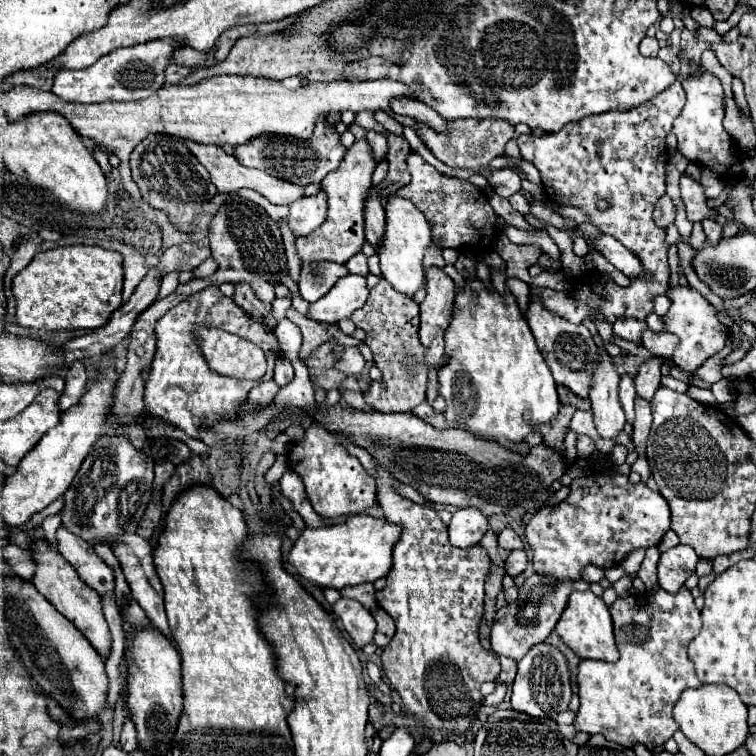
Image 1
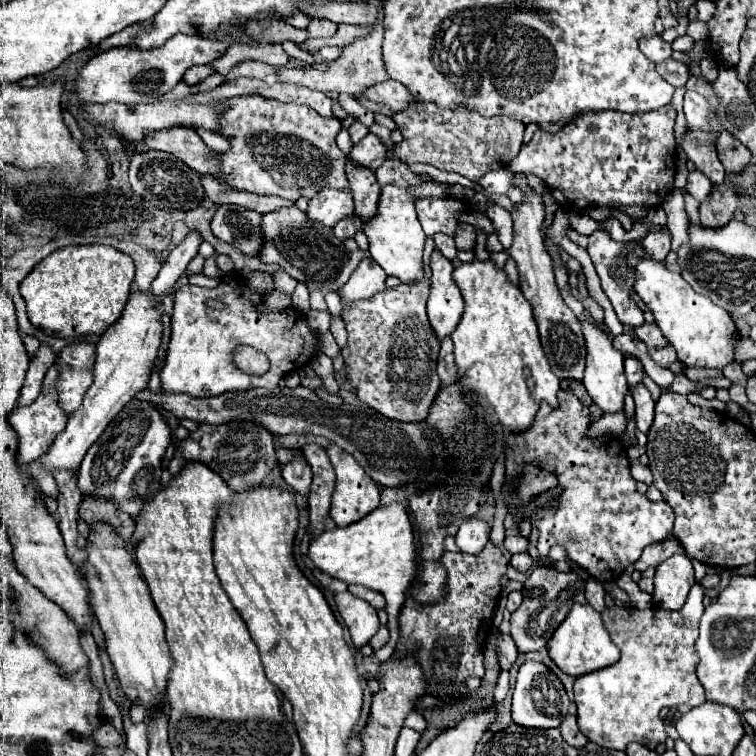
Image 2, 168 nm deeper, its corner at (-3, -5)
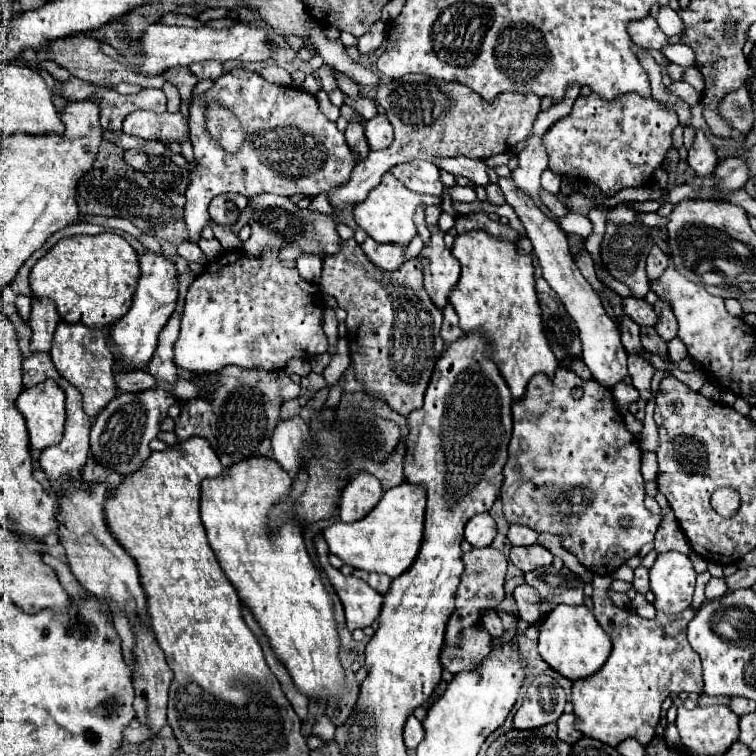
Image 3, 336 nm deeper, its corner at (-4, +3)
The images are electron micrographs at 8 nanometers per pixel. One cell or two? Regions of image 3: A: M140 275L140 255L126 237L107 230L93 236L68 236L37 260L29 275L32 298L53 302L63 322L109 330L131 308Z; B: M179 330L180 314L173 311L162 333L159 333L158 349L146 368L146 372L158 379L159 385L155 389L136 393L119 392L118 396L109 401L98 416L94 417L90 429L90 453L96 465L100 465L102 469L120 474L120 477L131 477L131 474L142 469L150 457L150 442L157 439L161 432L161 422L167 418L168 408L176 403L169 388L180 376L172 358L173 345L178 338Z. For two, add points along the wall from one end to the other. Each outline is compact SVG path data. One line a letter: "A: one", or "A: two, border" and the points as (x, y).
A: one
B: one

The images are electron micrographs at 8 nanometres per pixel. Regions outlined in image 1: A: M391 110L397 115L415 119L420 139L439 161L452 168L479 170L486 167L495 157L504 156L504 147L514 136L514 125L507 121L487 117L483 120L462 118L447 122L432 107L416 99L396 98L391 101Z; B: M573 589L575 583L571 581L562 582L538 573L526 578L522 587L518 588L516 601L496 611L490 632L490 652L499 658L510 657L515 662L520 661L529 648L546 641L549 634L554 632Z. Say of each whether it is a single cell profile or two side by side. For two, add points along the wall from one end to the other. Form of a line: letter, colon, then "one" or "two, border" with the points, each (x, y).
A: two, border (416, 122), (424, 122), (437, 133), (446, 133), (448, 122)
B: one

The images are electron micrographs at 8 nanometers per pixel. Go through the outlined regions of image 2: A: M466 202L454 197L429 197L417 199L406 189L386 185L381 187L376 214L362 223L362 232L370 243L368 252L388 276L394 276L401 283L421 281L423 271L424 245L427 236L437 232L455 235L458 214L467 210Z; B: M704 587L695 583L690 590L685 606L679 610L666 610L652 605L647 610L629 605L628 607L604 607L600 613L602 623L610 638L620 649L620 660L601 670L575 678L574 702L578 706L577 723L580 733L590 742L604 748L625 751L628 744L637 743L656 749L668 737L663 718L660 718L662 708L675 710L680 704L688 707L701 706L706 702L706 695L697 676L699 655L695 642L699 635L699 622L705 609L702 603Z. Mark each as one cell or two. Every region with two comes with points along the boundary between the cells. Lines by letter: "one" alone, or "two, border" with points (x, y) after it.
A: two, border (416, 200), (414, 204), (416, 217), (426, 237)
B: one

